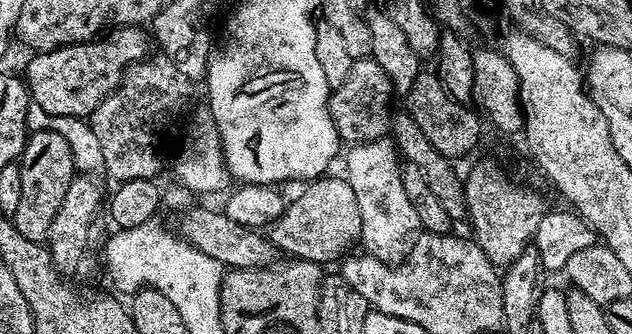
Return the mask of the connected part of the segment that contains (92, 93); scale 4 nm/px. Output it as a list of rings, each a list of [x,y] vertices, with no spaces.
[[[137,25],[118,27],[95,39],[57,45],[52,51],[33,54],[26,76],[31,102],[40,106],[48,115],[80,119],[91,116],[92,110],[119,87],[124,72],[147,56],[144,54],[148,51],[148,43],[150,47],[149,32]]]

